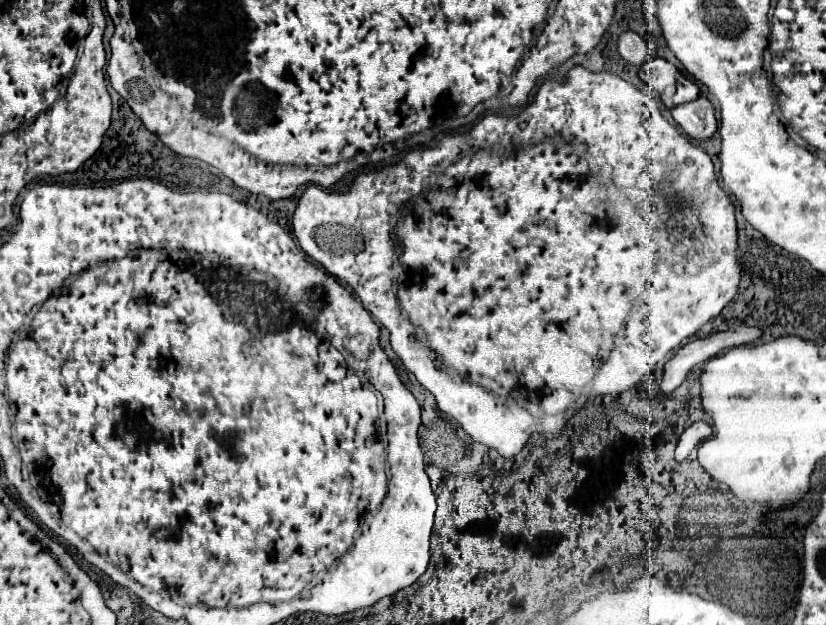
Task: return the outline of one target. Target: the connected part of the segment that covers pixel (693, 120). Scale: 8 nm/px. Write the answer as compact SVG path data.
M698 97L692 103L684 103L672 109L672 117L682 127L682 131L692 139L710 139L718 129L714 107L706 97Z

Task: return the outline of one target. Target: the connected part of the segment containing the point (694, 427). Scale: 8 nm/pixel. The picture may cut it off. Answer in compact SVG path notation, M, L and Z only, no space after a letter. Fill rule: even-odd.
M698 421L692 423L680 435L680 441L678 441L678 447L676 447L676 461L684 461L694 447L698 447L704 439L708 439L710 433L712 433L712 427L710 425L700 425Z

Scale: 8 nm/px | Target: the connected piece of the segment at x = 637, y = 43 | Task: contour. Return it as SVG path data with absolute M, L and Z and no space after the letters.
M626 31L620 35L618 53L624 61L628 61L630 65L636 65L636 67L642 67L648 59L654 57L654 49L634 31Z

